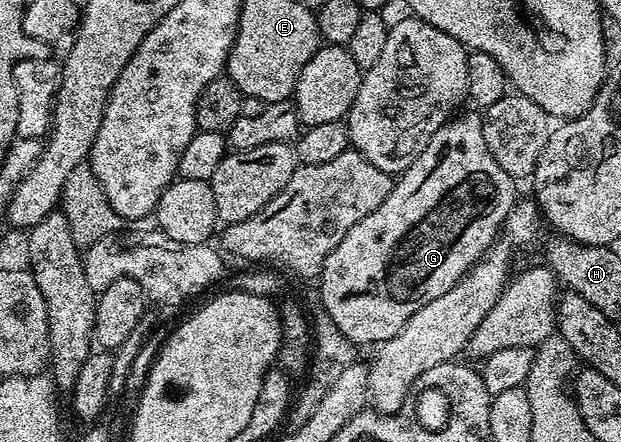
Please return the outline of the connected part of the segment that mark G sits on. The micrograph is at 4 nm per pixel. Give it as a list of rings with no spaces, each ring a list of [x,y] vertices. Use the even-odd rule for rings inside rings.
[[[472,113],[450,117],[431,136],[429,149],[396,179],[387,200],[355,223],[327,256],[319,275],[319,302],[350,342],[380,344],[396,336],[415,312],[456,286],[497,241],[515,201],[515,179],[495,164],[483,138],[482,115]]]

